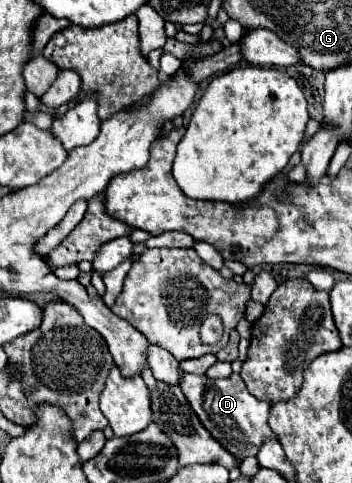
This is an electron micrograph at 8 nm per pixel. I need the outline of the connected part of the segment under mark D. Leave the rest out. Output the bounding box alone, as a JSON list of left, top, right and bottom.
[179,372,273,458]

